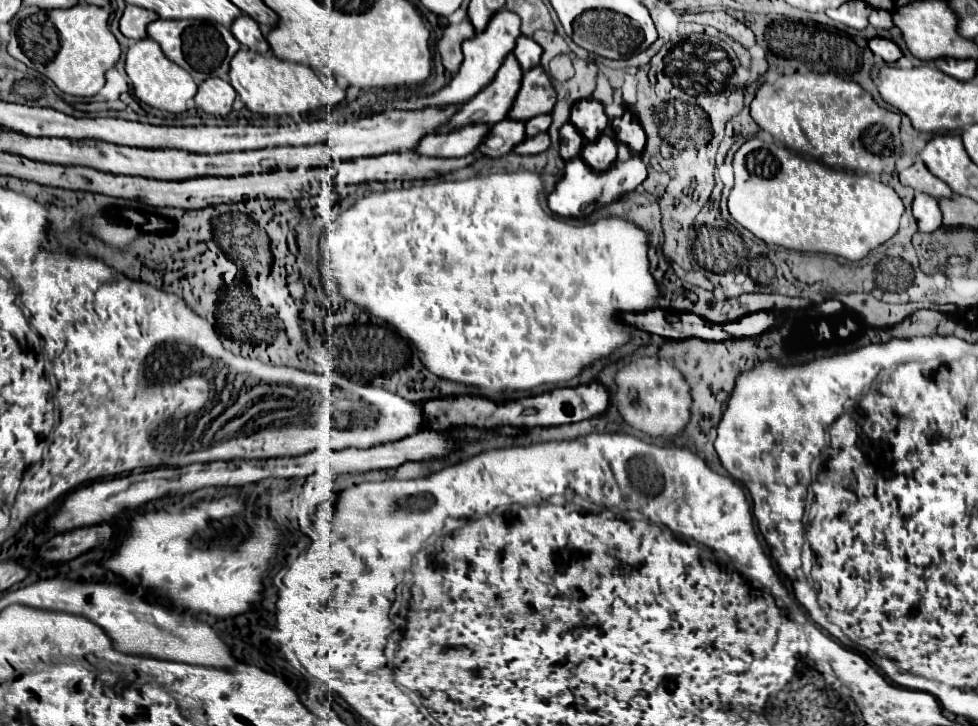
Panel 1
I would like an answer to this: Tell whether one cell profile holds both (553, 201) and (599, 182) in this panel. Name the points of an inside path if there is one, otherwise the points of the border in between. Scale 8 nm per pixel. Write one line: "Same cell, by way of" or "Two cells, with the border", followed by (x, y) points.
Same cell, by way of (576, 188)

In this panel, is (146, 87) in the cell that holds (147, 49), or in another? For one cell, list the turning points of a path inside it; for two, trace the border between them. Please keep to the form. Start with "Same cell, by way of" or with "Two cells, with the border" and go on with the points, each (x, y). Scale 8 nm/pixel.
Same cell, by way of (152, 69)

